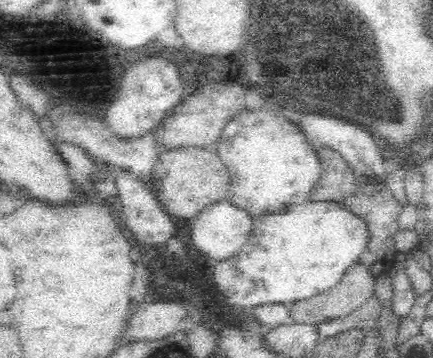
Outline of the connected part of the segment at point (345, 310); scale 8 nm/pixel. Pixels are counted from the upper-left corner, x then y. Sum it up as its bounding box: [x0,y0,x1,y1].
[288,262,377,325]

